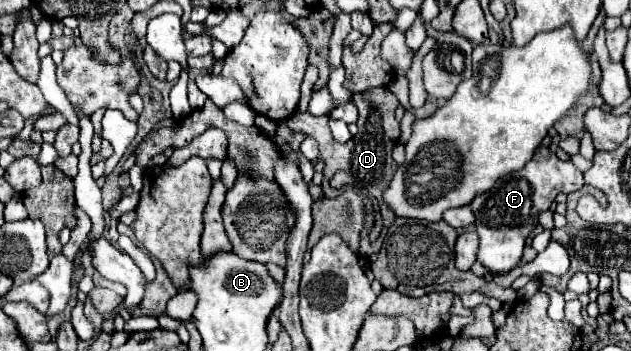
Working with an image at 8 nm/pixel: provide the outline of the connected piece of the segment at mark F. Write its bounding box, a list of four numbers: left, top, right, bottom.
[471,145,583,273]

